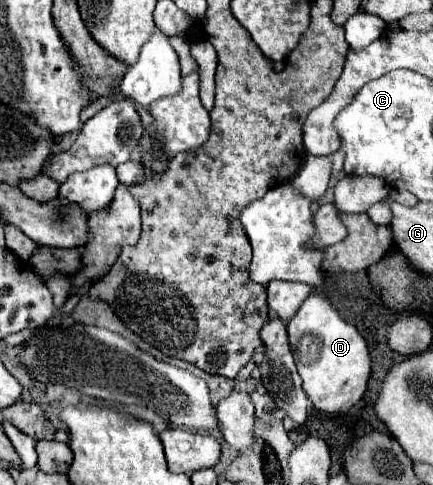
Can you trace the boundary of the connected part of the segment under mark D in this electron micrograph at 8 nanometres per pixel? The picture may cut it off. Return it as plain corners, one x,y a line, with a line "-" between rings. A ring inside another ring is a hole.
311,294
295,318
287,324
291,350
299,376
303,378
303,390
321,412
343,412
355,406
367,390
371,376
371,358
365,338
355,326
347,324
333,308
325,294

